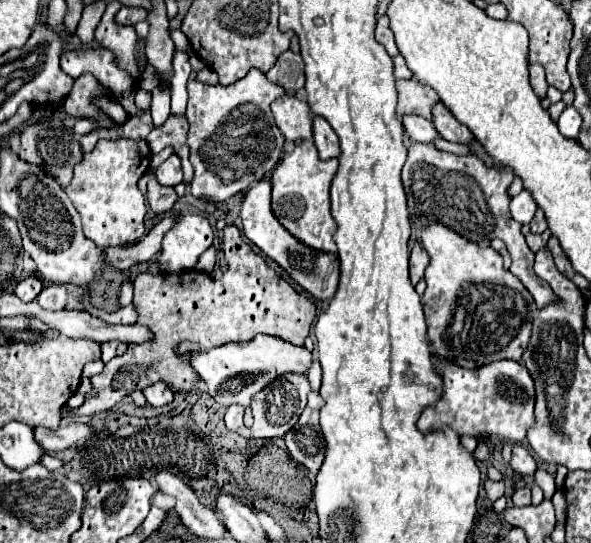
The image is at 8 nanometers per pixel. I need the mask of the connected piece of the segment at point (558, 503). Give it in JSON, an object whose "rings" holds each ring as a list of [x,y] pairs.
{"rings":[[[557,490],[551,499],[554,508],[557,522],[565,522],[567,503],[563,490]]]}

